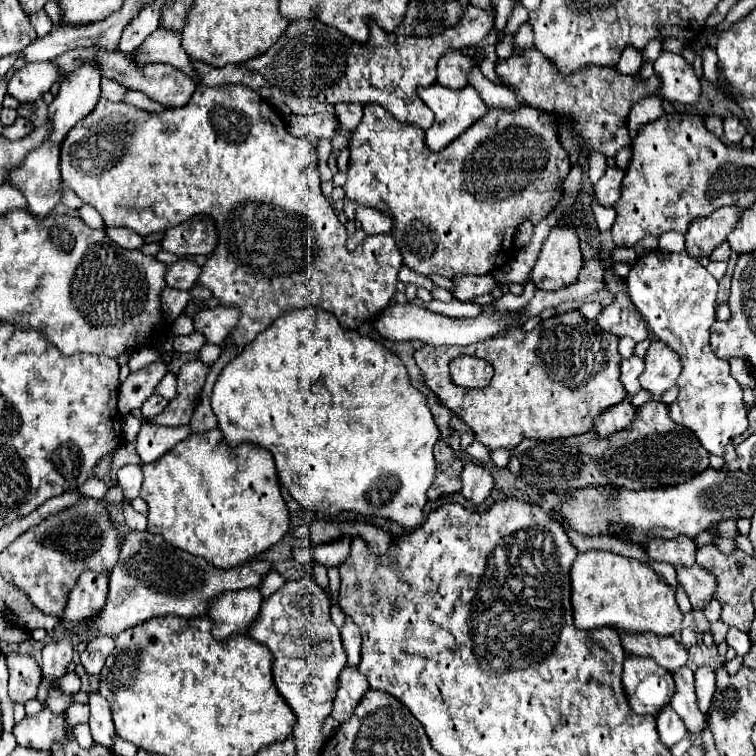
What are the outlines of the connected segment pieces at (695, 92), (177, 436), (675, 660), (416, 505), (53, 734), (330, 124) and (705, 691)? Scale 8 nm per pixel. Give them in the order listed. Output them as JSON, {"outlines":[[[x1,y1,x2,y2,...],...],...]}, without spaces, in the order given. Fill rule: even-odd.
{"outlines":[[[661,52,655,60,655,74,659,76,659,96,669,102,697,104,701,98,701,80,693,66,683,56]],[[143,422,139,436,135,440,135,448,139,450,139,458,143,464,155,462,163,456,163,452,171,450,177,442,191,436,191,426,179,426,179,428,159,428,157,424]],[[621,630,623,648,633,656,651,656,657,664,675,672,687,664,687,650,673,636,655,636,653,632,629,634]],[[303,308,303,310,293,310,293,312,279,316,279,320,275,320,275,324,271,324,267,330,259,332,259,336,251,344,247,344,243,348,243,352,239,356,235,356,221,370,221,374,213,386,211,408,219,420,219,428,223,432,223,436,227,438,227,444,235,446,245,440,245,442,263,446,273,454,283,486,289,490,289,494,303,508,321,512,321,514,357,512,363,516,383,516,383,518,389,518,405,528,415,528,423,522,423,506,427,504,427,490,433,484,435,472,437,472,437,464,433,458,433,446,441,436,439,428,427,408,427,398,411,386,407,368,391,350,387,350,377,340,359,334,357,330,341,328,339,322,335,320,335,316,331,316,331,312,321,310,321,308]],[[43,708,39,714,25,716,21,722,17,722,13,728,13,734,19,746,51,750,55,742,65,738,63,716,55,716]],[[295,114,287,122,287,130,293,136,315,136,315,138,331,138,337,130,337,118,333,114,313,116,313,118,297,118]],[[701,666,695,672,695,690,697,690,697,702,701,712,707,716,713,692,715,692,715,672,709,666]]]}

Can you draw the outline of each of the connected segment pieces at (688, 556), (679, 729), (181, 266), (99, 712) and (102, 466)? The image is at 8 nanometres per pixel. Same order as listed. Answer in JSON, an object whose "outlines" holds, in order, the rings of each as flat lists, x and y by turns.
{"outlines":[[[675,538,675,540,651,540,651,544,645,546,647,556,657,562,669,562,669,564,693,564,697,546,691,538]],[[665,706,657,714,657,732,659,732,659,740,661,740,661,744,665,744,665,748,673,748,687,734,683,728,683,720,679,720,679,716,675,716,675,710,671,706]],[[181,258,167,268,165,282,169,288,175,290,191,290,199,282,199,274,201,274,201,266,197,266,187,258]],[[91,692,89,694,89,706,91,706,91,718,89,718,89,726,91,726,91,734,93,740,101,746,111,748,113,744,113,720,111,720,111,708,107,704,107,700,103,700,103,696,99,696,99,692]],[[105,456,99,464,97,464,97,470,95,470,95,476,105,480,107,484,111,482,111,456]]]}

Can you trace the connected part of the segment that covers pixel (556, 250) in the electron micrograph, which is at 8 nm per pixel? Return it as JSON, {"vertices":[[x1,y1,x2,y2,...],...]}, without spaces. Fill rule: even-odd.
{"vertices":[[555,226,531,270,531,282,537,290,559,290,577,280,581,266,583,260,575,230]]}

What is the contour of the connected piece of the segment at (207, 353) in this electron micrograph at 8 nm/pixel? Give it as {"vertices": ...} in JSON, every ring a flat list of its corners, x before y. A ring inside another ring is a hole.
{"vertices":[[205,344,203,350,199,352,199,360,205,362,205,364,213,364,221,354,221,348,215,346,215,344]]}

